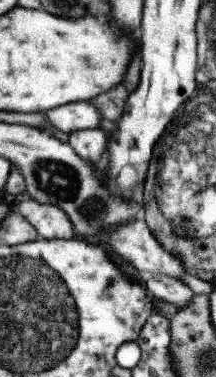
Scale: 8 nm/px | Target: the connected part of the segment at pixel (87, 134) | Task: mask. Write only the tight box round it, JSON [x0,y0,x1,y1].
[68,128,107,165]

